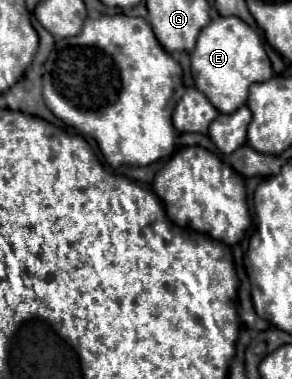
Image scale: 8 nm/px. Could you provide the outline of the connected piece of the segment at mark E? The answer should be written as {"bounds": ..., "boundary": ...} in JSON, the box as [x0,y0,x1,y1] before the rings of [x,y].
{"bounds":[190,16,273,114],"boundary":[[[219,16],[211,20],[201,30],[197,46],[190,53],[190,57],[195,86],[223,114],[231,114],[247,102],[251,84],[267,82],[267,78],[273,76],[273,68],[265,54],[259,34],[235,16]]]}

